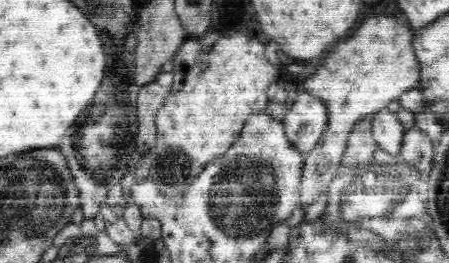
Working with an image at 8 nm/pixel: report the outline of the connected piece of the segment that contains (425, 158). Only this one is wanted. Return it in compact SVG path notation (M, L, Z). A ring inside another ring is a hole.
M416 127L405 133L401 151L397 153L399 160L409 163L409 167L418 169L418 173L428 175L433 165L432 143L422 130Z

